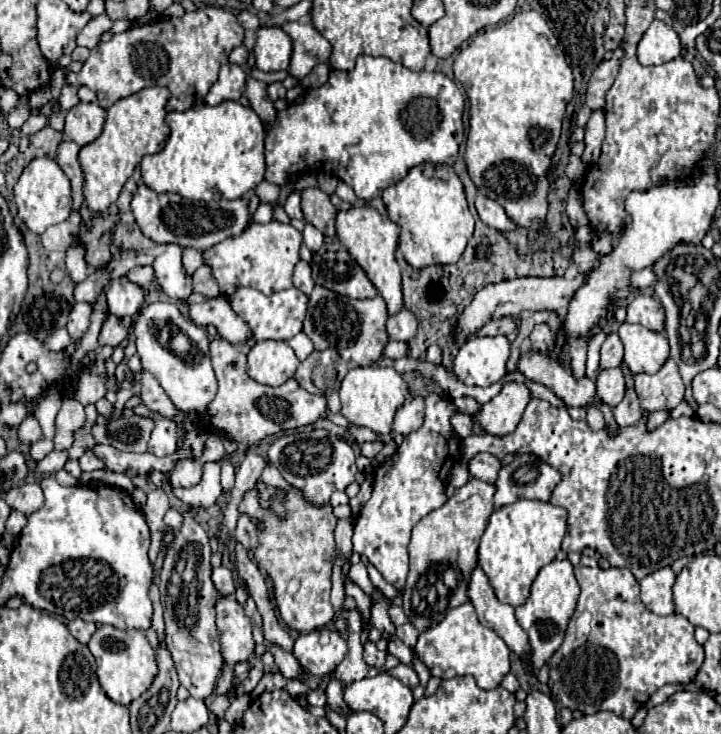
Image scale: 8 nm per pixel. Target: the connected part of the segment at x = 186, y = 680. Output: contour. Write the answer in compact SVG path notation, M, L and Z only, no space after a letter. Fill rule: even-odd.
M190 508L182 514L182 526L176 534L174 546L168 550L162 566L160 598L164 606L166 622L166 642L172 652L172 658L178 668L180 684L186 686L192 698L208 698L214 692L218 674L222 670L222 654L218 642L218 630L214 624L214 604L216 590L212 584L212 566L210 566L210 542L204 528L194 520L198 508Z

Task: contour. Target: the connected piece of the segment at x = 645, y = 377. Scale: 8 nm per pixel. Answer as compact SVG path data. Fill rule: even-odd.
M672 358L656 374L638 374L634 378L634 390L646 412L672 410L684 400L684 382Z

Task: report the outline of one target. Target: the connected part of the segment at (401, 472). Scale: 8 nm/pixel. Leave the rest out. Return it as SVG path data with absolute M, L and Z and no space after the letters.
M442 394L426 398L426 416L420 430L408 434L392 458L386 458L376 468L372 496L364 504L360 516L354 520L354 552L366 556L380 574L398 590L406 584L408 574L408 542L416 522L440 508L446 498L446 480L460 458L460 442L450 426L450 416L456 412L452 400Z

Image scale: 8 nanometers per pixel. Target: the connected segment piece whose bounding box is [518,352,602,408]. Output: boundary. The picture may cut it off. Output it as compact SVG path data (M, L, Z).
M524 352L518 362L518 370L544 386L548 386L558 398L564 400L566 406L598 406L602 400L596 394L596 384L590 378L574 378L568 370L564 370L558 362L544 354L536 352Z

